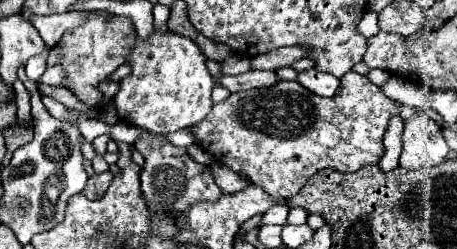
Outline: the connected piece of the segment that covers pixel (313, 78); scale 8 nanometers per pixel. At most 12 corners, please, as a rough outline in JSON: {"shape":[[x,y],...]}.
{"shape":[[318,69],[298,73],[298,83],[320,97],[332,97],[340,81]]}

